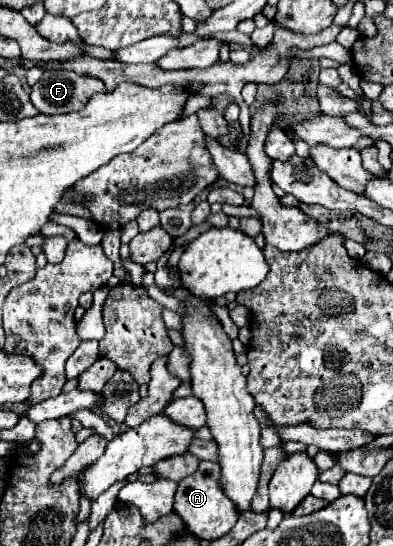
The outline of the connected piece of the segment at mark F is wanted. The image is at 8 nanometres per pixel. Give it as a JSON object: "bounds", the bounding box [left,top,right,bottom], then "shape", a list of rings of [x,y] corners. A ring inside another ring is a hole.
{"bounds":[31,69,105,115],"shape":[[[47,69],[31,87],[31,103],[45,115],[81,111],[95,93],[105,93],[105,83],[97,77],[69,69]]]}

